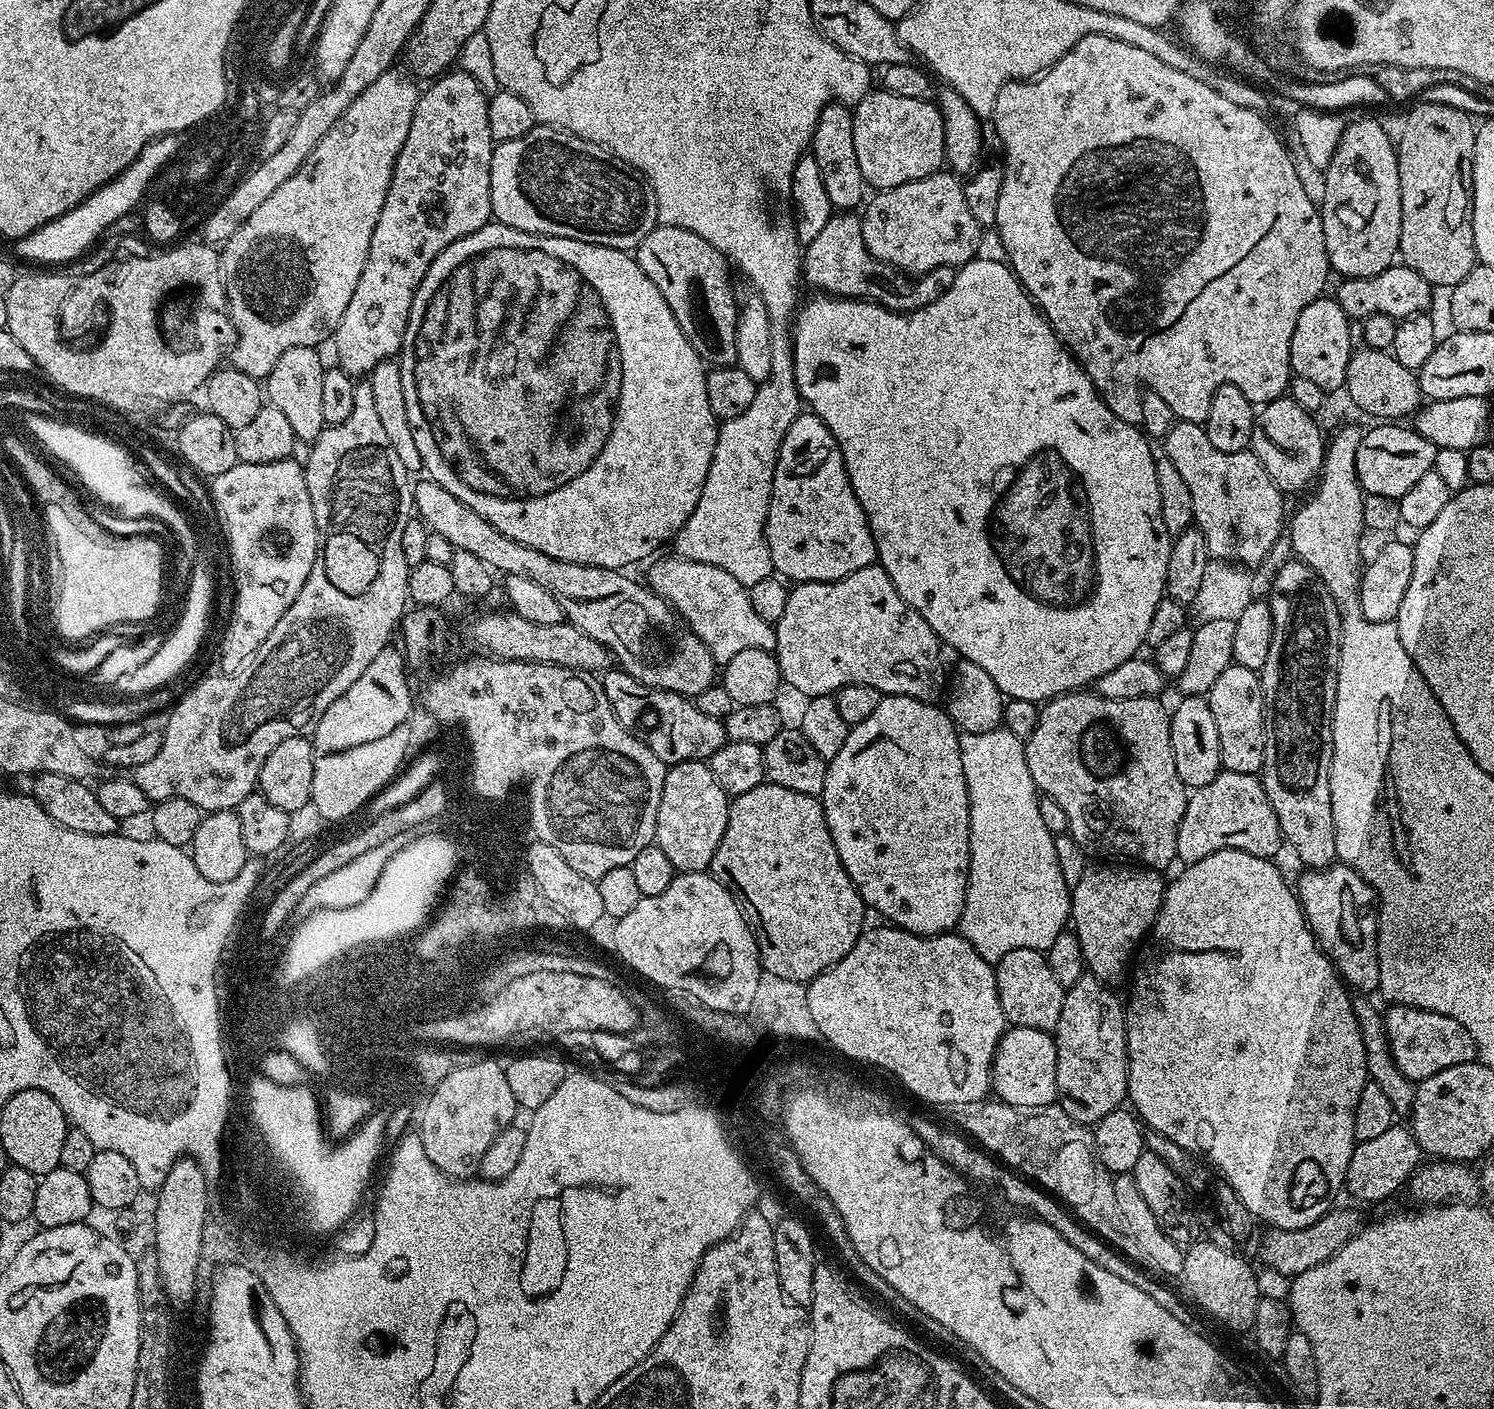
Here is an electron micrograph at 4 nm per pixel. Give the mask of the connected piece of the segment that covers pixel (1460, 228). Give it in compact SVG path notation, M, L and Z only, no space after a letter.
M1416 102L1411 105L1412 108L1408 112L1408 117L1404 120L1404 125L1400 128L1400 140L1395 141L1396 146L1396 161L1398 162L1398 178L1400 179L1400 197L1402 198L1402 218L1400 219L1400 250L1398 253L1399 259L1403 261L1407 267L1413 268L1418 274L1422 274L1422 278L1426 278L1426 282L1433 286L1441 284L1445 290L1451 290L1456 287L1458 282L1462 282L1462 278L1466 278L1466 274L1470 274L1470 270L1476 267L1478 261L1476 258L1476 251L1474 250L1474 230L1472 229L1472 197L1470 195L1470 177L1472 175L1472 159L1474 158L1474 146L1476 145L1476 130L1478 127L1477 121L1472 121L1466 113L1460 108L1455 108L1452 104L1420 104L1424 102Z

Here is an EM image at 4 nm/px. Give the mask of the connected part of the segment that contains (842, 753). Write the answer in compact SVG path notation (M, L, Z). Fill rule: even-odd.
M881 695L878 707L871 712L870 718L866 718L866 722L858 722L849 727L846 746L842 746L842 750L838 750L838 754L834 754L834 758L828 761L826 786L822 797L826 826L830 826L830 838L834 838L834 850L838 850L838 858L865 905L871 911L873 908L878 915L885 916L889 925L903 928L916 936L940 936L943 932L953 931L960 924L970 870L970 806L966 774L962 774L961 733L947 711L943 707L935 708L934 705L935 703L927 700L909 696Z

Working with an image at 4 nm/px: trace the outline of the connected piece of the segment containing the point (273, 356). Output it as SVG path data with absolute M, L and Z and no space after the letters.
M390 70L382 74L378 82L366 86L366 90L362 90L362 94L358 94L358 98L350 102L350 106L338 118L338 122L326 134L326 138L318 142L318 146L306 158L303 166L293 176L286 178L286 182L282 182L282 186L278 186L278 190L274 190L274 194L270 194L270 198L266 198L266 202L262 202L262 206L258 206L258 210L254 210L254 214L246 218L246 222L242 222L242 226L234 230L234 234L219 249L224 292L228 295L228 314L233 325L238 326L238 339L230 352L230 364L231 367L242 370L242 374L250 374L256 380L263 381L274 370L278 358L290 347L316 348L323 340L331 341L337 326L342 322L346 308L350 305L350 298L358 287L358 278L362 278L362 270L366 266L370 250L370 238L374 234L374 226L378 226L378 214L382 214L382 202L386 202L386 190L390 190L392 171L398 154L406 142L406 134L410 134L410 122L414 118L416 109L417 81L403 71L402 73L396 71Z

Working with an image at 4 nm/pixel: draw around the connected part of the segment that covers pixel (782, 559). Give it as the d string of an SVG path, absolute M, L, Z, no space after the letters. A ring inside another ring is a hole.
M802 414L794 418L790 430L786 430L786 438L782 438L782 446L774 470L772 497L768 507L764 537L768 539L773 569L781 577L792 582L840 580L843 576L854 574L854 570L862 570L877 563L876 543L866 514L852 489L842 458L842 450L834 434L830 434L828 427L817 416Z

